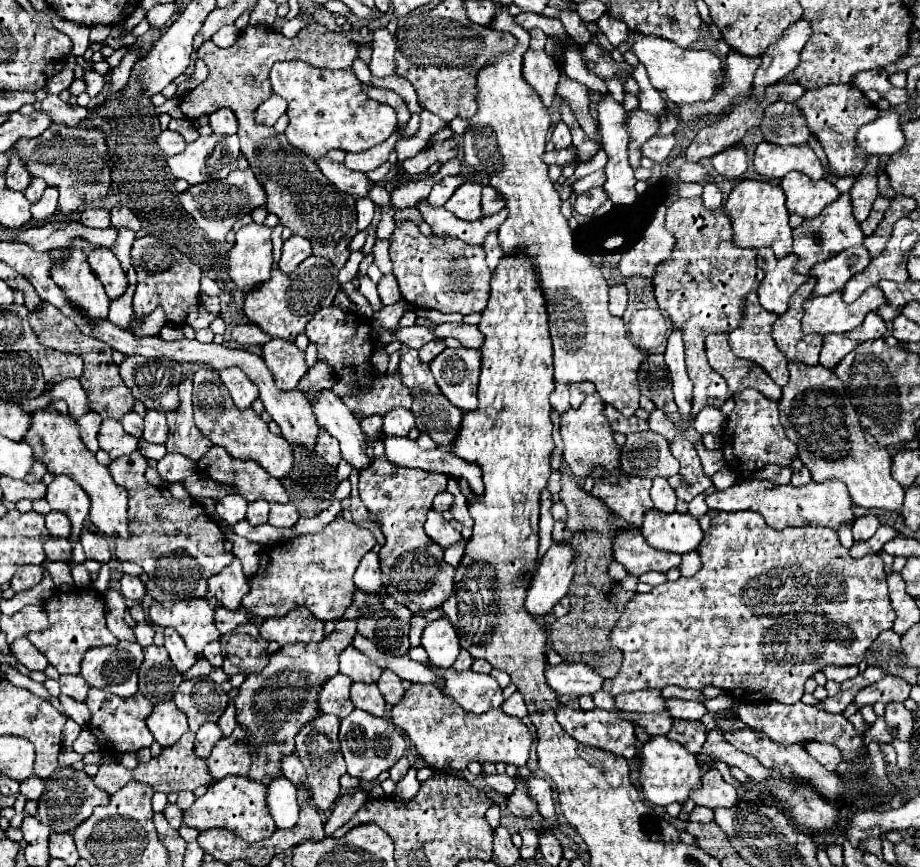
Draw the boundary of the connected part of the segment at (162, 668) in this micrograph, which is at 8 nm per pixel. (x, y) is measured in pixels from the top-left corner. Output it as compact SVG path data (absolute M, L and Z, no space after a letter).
M164 646L144 648L144 662L138 670L138 690L154 704L170 700L182 684L182 676L172 666Z

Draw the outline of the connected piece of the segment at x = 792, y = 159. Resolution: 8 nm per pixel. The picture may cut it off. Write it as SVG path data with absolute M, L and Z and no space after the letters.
M762 142L754 154L754 168L766 178L782 178L792 170L808 174L812 180L826 178L826 170L808 144L802 146L776 146Z

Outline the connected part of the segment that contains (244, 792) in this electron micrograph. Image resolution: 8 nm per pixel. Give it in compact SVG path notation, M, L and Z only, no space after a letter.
M228 776L222 778L216 784L208 786L208 792L202 798L196 798L194 804L184 810L184 824L190 828L196 828L198 832L208 828L228 828L238 838L248 842L258 842L274 834L276 824L270 816L268 802L266 802L268 786L256 780L250 780L248 776Z

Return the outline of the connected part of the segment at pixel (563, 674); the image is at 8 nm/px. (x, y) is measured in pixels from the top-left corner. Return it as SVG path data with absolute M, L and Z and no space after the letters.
M546 664L544 676L548 686L556 694L568 696L582 696L582 694L596 694L602 688L604 678L598 676L586 664Z

